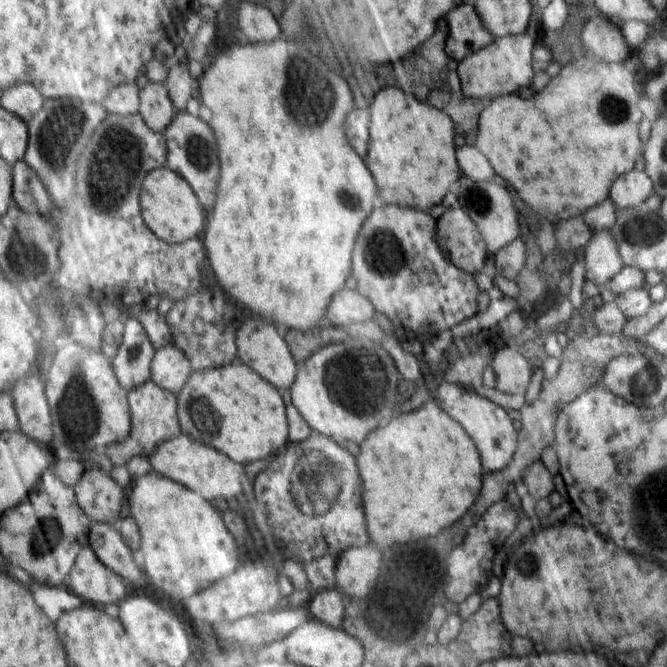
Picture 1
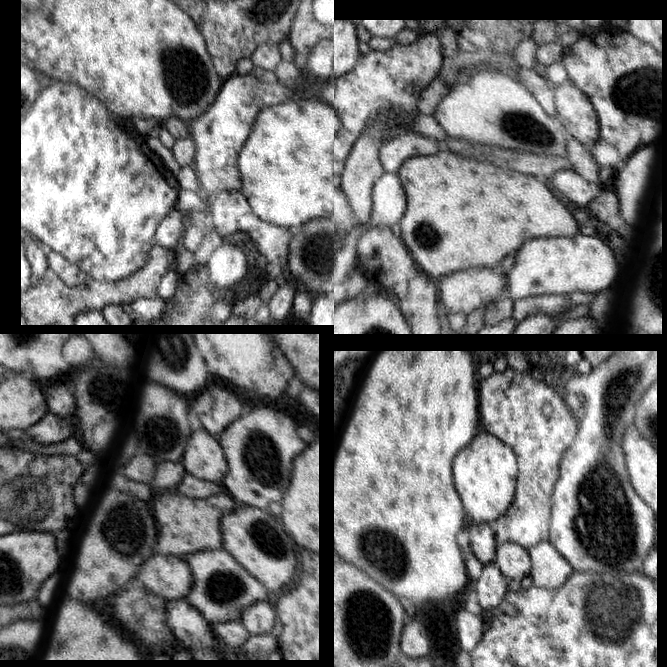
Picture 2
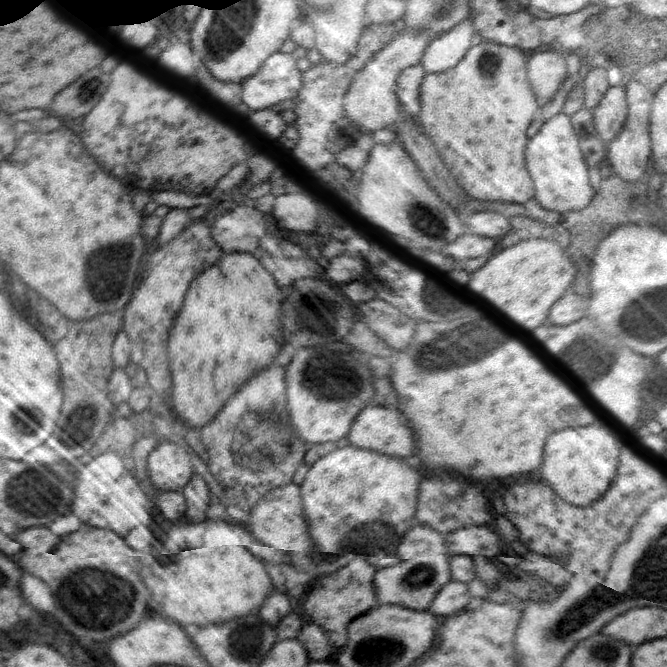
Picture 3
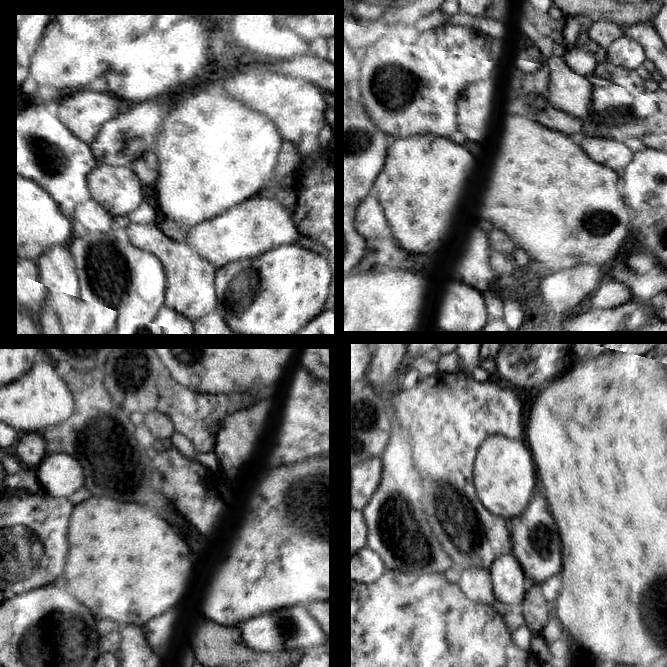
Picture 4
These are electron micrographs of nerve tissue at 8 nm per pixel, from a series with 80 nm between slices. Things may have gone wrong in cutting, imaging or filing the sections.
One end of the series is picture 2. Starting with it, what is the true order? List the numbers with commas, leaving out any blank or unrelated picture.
2, 3, 4, 1

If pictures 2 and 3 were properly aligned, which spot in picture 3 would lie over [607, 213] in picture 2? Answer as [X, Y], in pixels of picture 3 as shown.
[522, 232]

